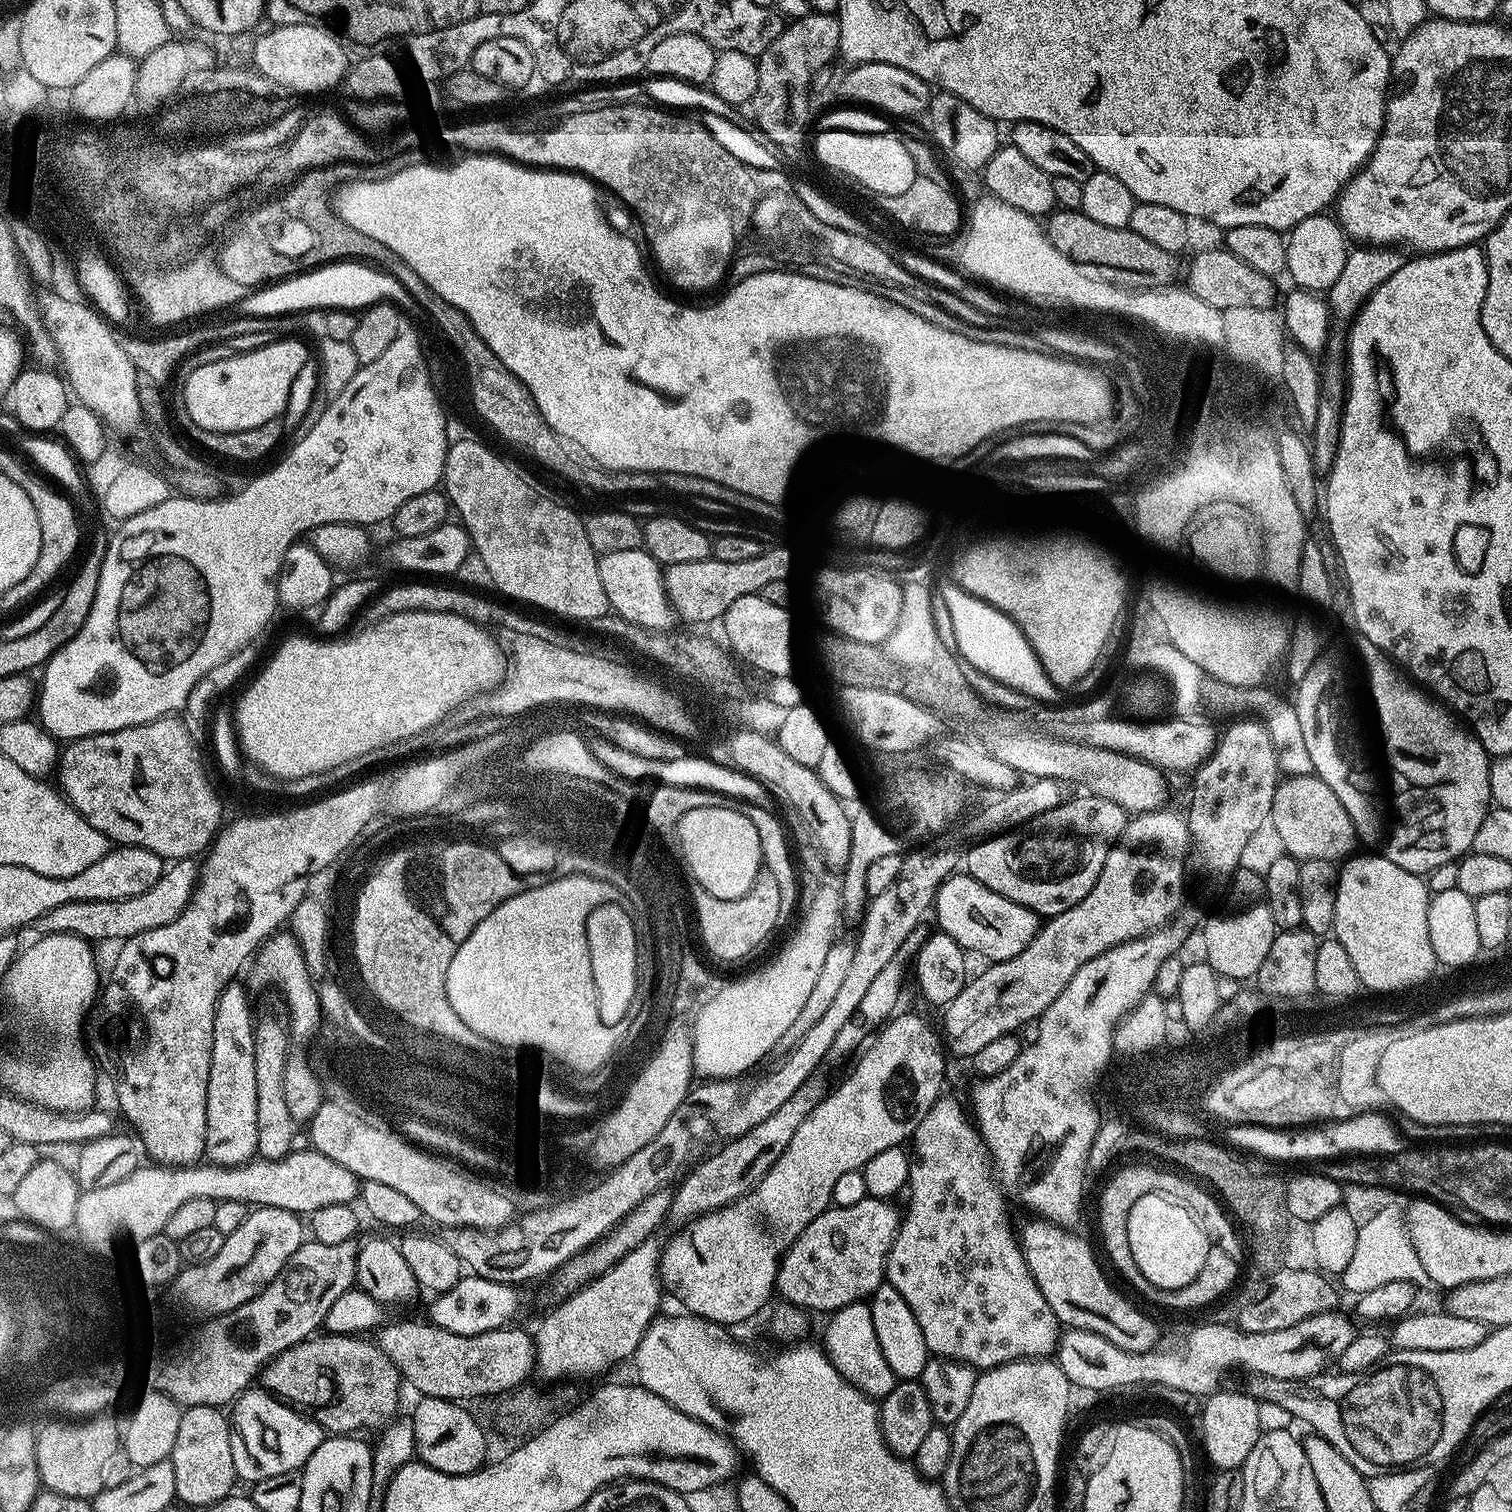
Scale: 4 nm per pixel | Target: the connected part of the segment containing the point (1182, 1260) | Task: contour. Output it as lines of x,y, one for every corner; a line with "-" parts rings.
1151,1192
1130,1206
1130,1214
1126,1218
1126,1238
1130,1238
1130,1254
1134,1254
1134,1262
1138,1262
1138,1270
1142,1270
1144,1277
1161,1293
1179,1293
1180,1288
1199,1278
1204,1267
1209,1267
1210,1241
1204,1225
1183,1203
1175,1204
1165,1196

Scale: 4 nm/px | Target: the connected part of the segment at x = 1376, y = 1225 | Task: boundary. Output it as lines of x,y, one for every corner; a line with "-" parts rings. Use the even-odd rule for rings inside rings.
1389,1206
1357,1230
1357,1245
1350,1264
1342,1275
1345,1293
1359,1294
1374,1290
1374,1286
1383,1286
1385,1282
1410,1282
1416,1284
1425,1279
1422,1262
1410,1242
1408,1222
1405,1213
1397,1206

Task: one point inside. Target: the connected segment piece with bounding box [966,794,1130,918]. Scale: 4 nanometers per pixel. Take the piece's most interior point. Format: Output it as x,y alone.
1050,864

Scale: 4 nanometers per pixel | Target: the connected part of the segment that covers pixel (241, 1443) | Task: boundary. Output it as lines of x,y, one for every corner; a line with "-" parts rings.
260,1386
249,1387
247,1392
236,1397
230,1408
230,1427
234,1470
241,1481
247,1482
303,1469
310,1454
314,1454
326,1438
324,1427
315,1418
289,1406

